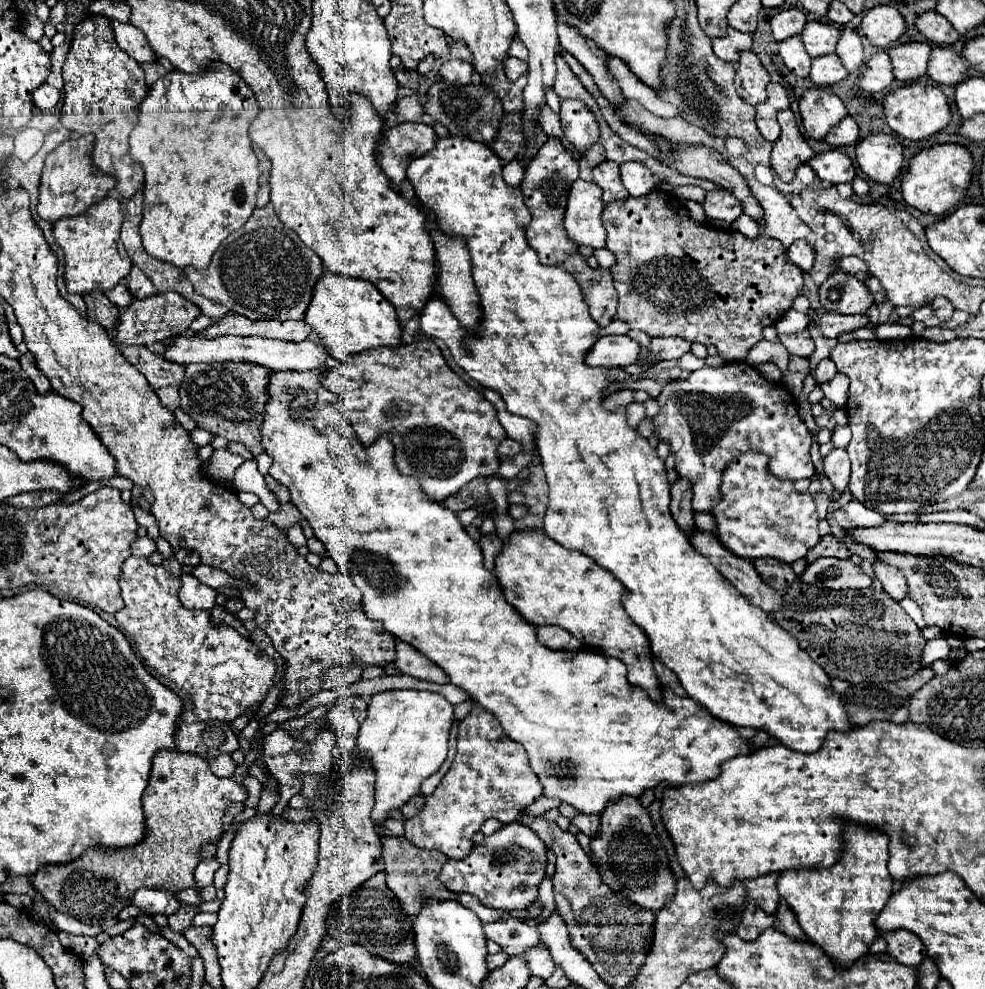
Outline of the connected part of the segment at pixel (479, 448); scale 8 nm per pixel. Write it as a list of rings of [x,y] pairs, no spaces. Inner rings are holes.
[[[414,341],[400,345],[398,349],[370,349],[354,359],[328,369],[324,375],[324,387],[336,393],[350,411],[352,427],[364,445],[370,445],[380,433],[388,433],[396,447],[396,465],[400,473],[412,475],[420,481],[426,495],[442,503],[456,493],[462,485],[476,477],[490,477],[498,473],[498,445],[506,439],[506,431],[496,417],[496,409],[478,391],[466,385],[444,361],[434,341]]]

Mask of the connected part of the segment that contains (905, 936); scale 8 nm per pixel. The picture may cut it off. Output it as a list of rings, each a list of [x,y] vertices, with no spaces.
[[[896,931],[896,935],[884,935],[884,939],[888,943],[886,953],[902,965],[918,967],[926,957],[924,945],[910,931]]]

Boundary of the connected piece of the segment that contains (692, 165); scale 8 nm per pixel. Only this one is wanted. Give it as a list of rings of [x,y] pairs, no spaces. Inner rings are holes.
[[[674,147],[674,151],[676,151],[676,157],[668,157],[666,153],[660,153],[660,161],[662,161],[664,165],[668,165],[668,167],[674,167],[674,169],[680,171],[682,175],[702,177],[702,179],[714,181],[716,185],[720,185],[720,187],[732,191],[732,193],[744,203],[744,213],[746,213],[746,215],[750,215],[750,217],[752,217],[754,221],[758,221],[758,223],[764,221],[764,211],[762,211],[758,199],[752,195],[750,187],[746,185],[746,179],[726,161],[726,157],[724,157],[722,153],[718,153],[718,151],[710,149],[710,147],[684,147],[684,149],[682,149],[682,147]]]

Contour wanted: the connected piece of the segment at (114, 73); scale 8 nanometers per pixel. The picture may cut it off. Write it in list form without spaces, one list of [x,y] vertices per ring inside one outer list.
[[[88,15],[74,29],[74,39],[62,67],[64,105],[60,121],[80,135],[94,133],[94,165],[118,179],[120,197],[132,197],[144,185],[140,163],[130,157],[128,135],[138,123],[138,107],[148,95],[148,85],[140,63],[122,51],[114,39],[110,21],[102,15]]]

